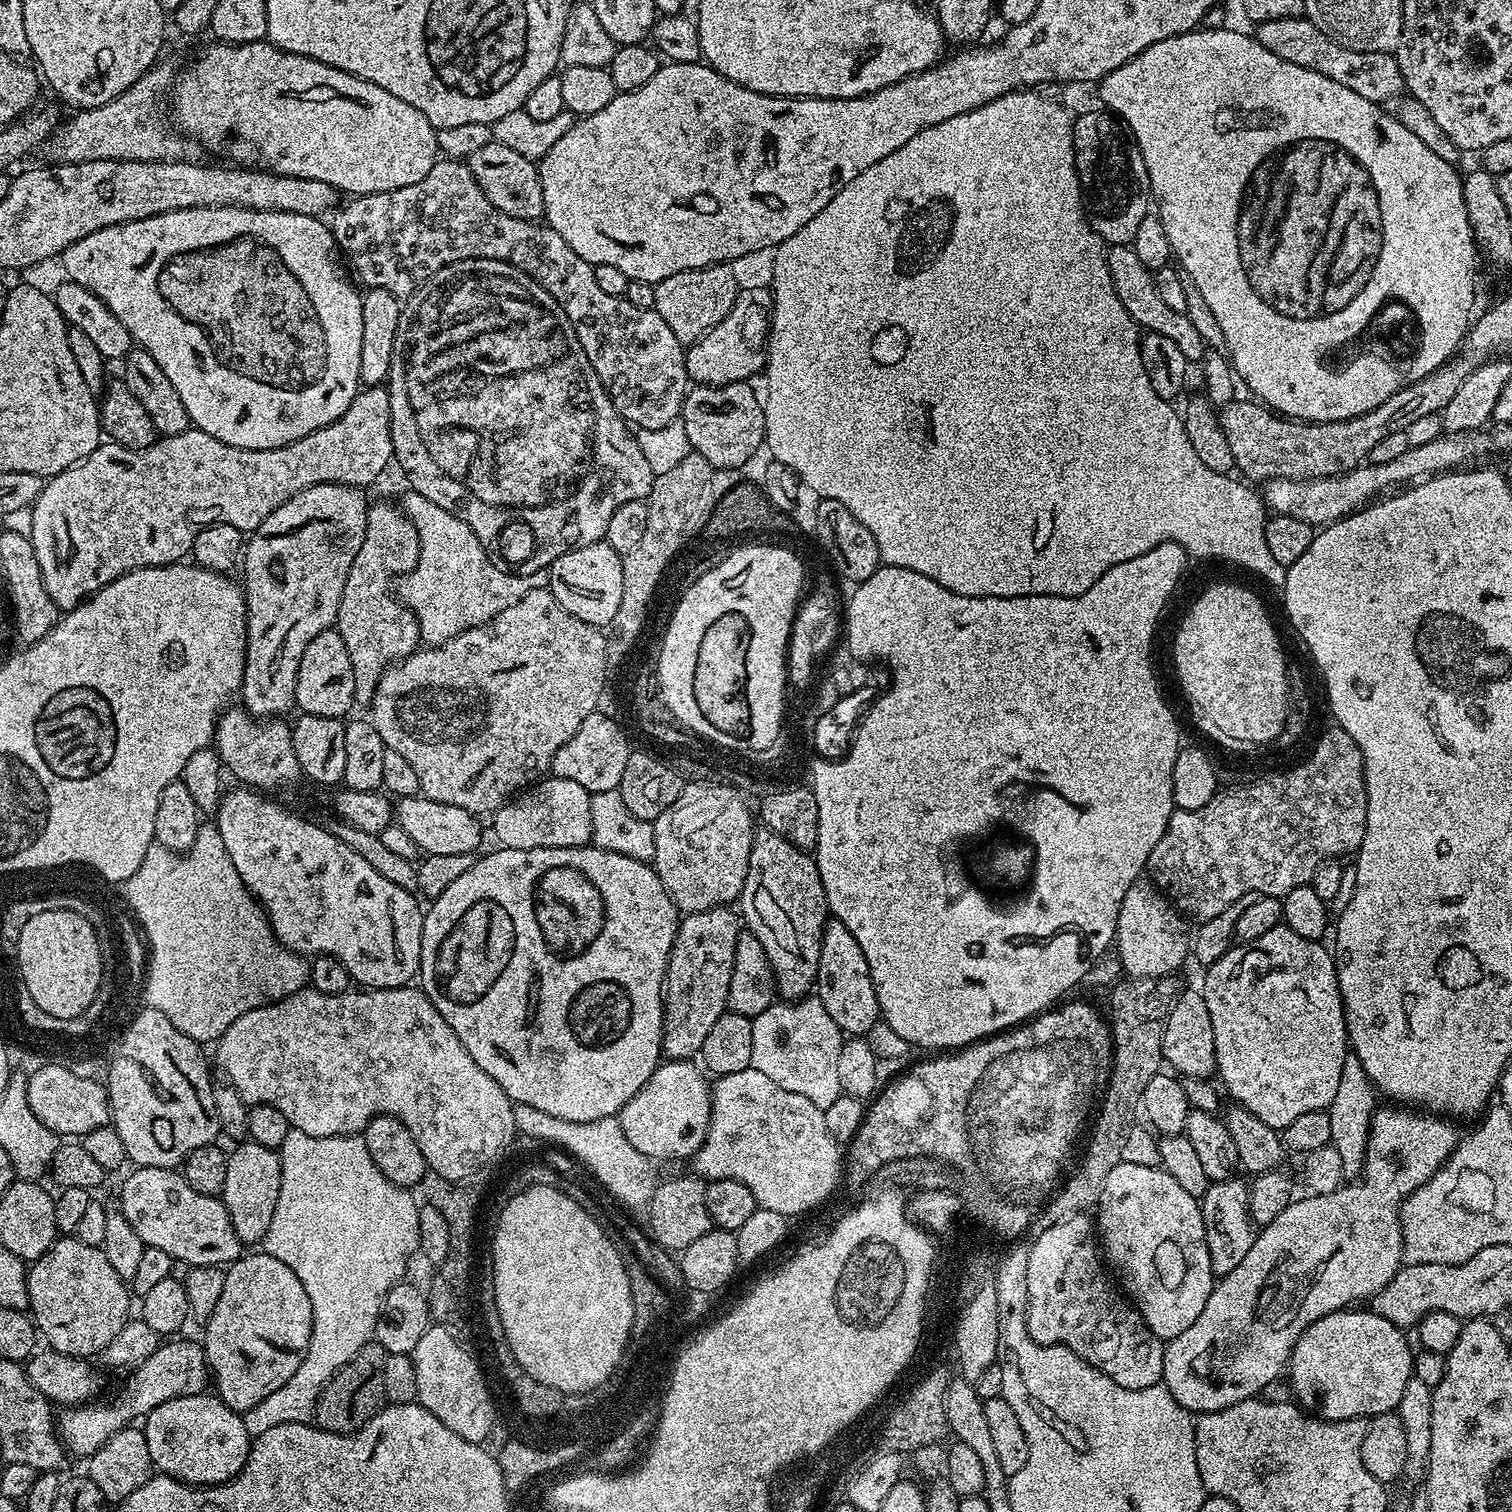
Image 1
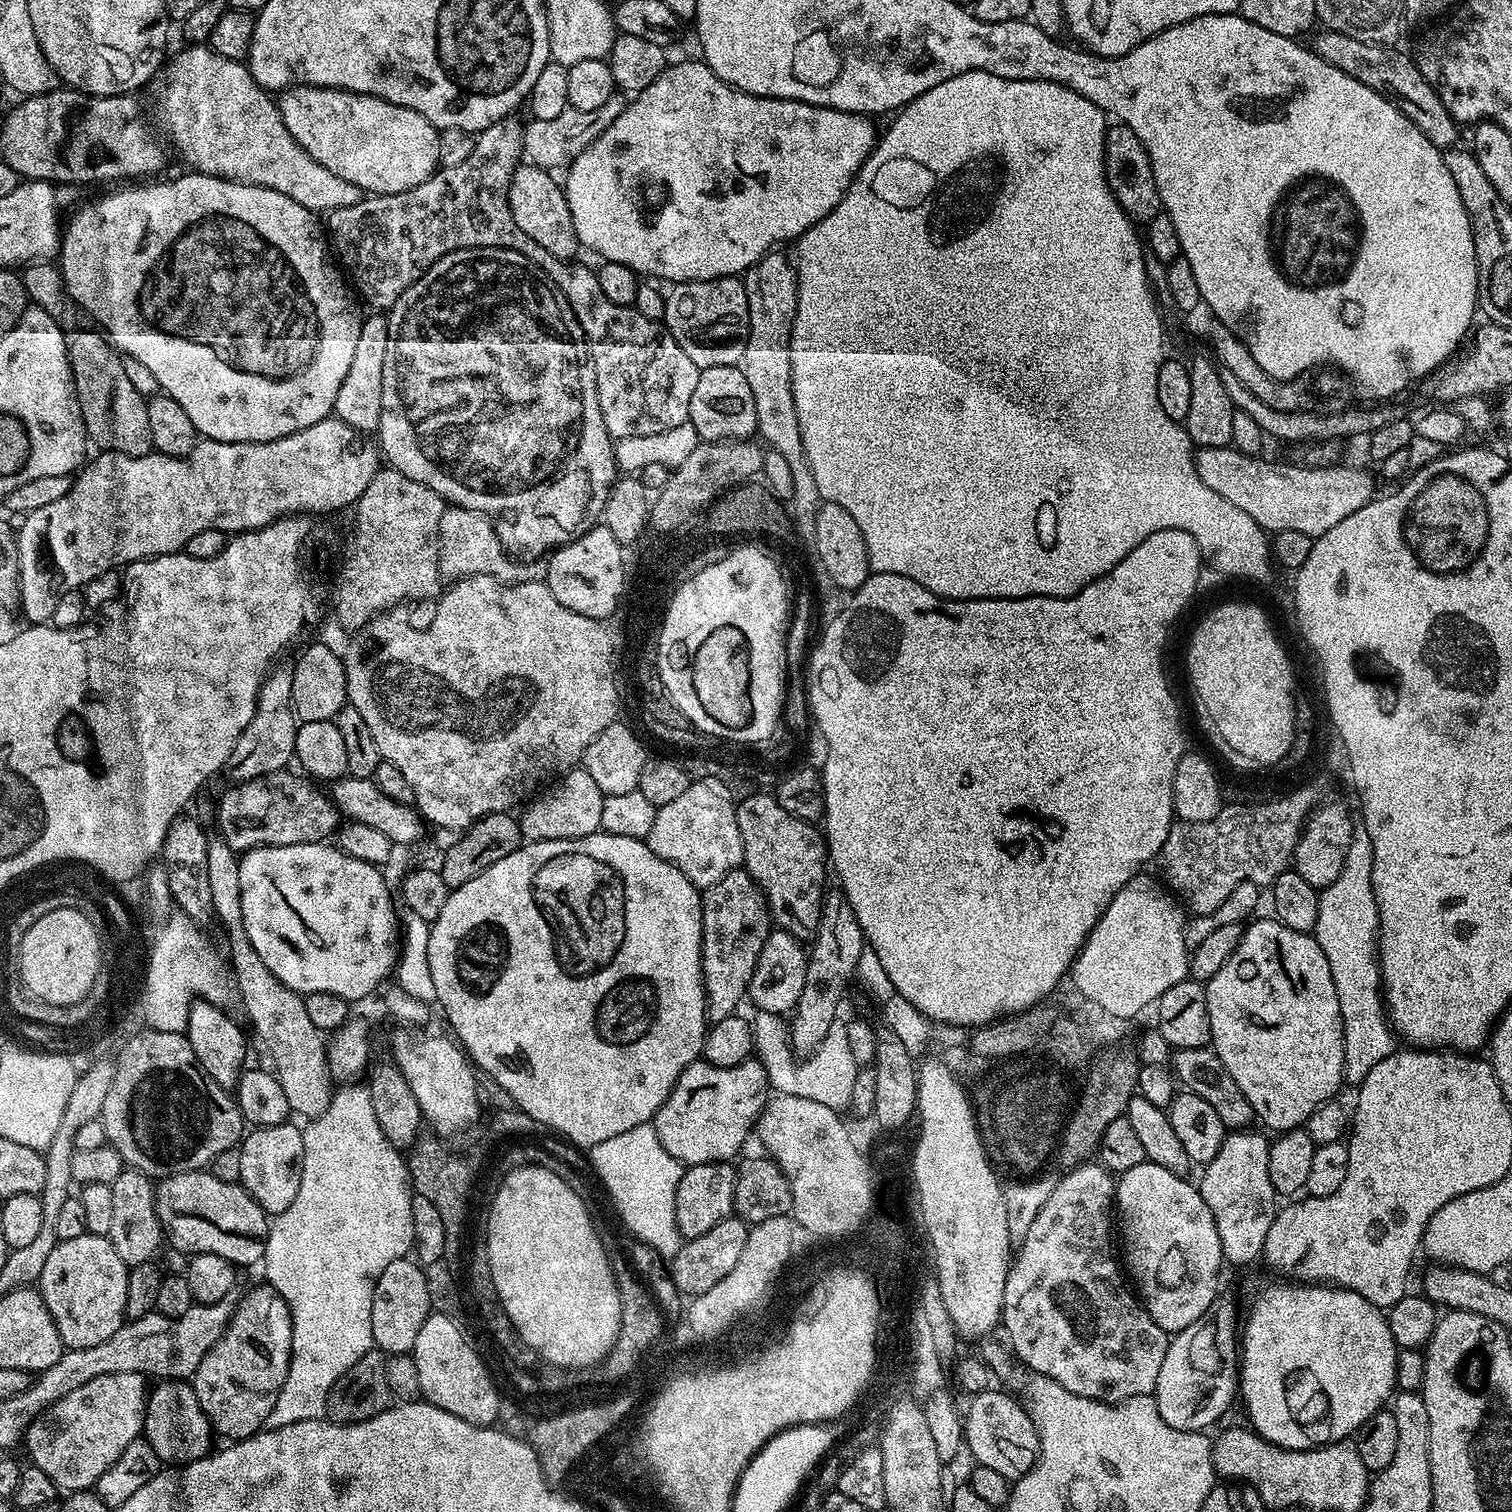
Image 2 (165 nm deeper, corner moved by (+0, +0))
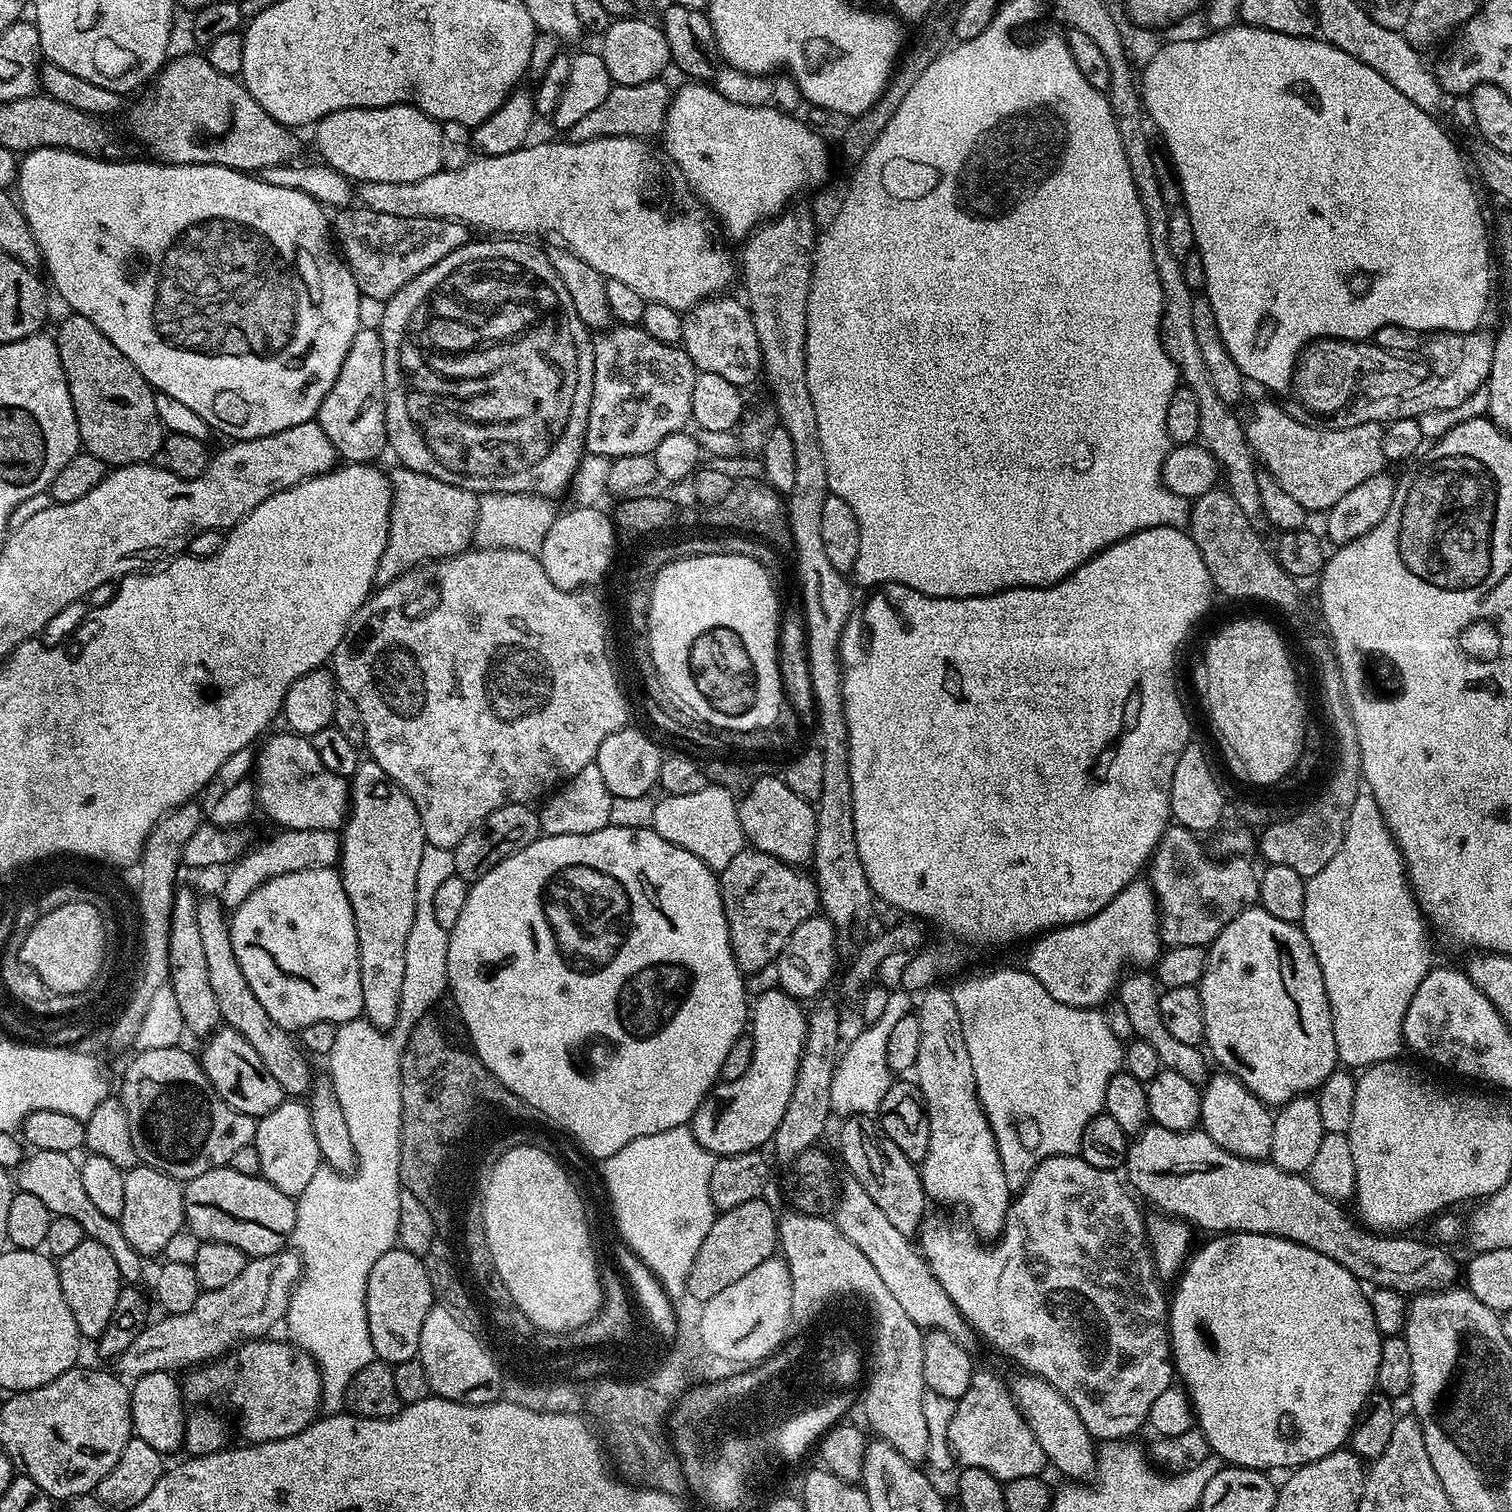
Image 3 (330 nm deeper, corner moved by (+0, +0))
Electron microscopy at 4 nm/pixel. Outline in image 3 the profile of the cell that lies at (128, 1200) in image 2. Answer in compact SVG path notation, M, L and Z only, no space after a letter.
M137 1166L124 1172L126 1186L126 1203L122 1205L120 1229L126 1234L126 1242L134 1246L141 1256L151 1258L155 1252L160 1252L176 1235L184 1223L184 1189L181 1181L172 1176L162 1174L153 1168Z

